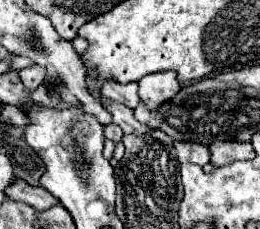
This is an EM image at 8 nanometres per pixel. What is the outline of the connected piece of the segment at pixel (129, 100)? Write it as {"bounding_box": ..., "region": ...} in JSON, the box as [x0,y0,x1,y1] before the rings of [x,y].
{"bounding_box":[101,80,141,108],"region":[[[103,80],[101,82],[101,94],[113,102],[121,102],[129,108],[135,108],[141,100],[137,96],[137,82],[121,84],[117,80]]]}

